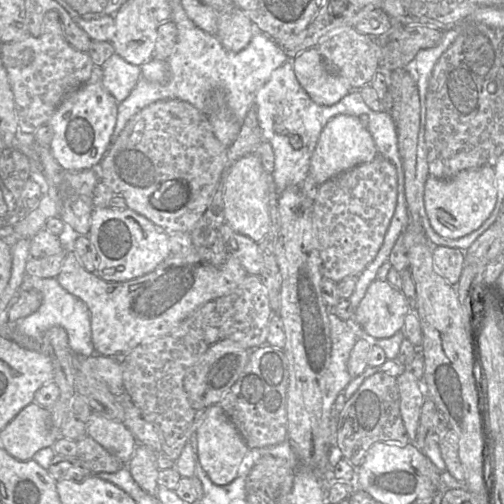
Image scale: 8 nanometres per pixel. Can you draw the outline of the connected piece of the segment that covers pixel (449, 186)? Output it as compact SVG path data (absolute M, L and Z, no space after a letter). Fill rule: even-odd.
M494 167L463 170L448 179L428 176L424 188L425 210L433 230L444 238L459 239L477 230L491 215L497 202Z

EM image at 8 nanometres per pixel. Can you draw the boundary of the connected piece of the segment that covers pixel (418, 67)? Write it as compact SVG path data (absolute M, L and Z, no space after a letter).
M462 21L451 29L444 31L441 40L436 46L418 51L410 63L410 68L414 72L414 81L420 101L426 100L427 87L435 63L454 42L464 26L465 21Z

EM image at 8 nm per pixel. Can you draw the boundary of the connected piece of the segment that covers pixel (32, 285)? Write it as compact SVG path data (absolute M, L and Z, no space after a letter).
M26 275L21 285L21 291L29 290L37 290L41 293L41 305L31 315L12 323L14 329L36 341L40 341L49 328L60 326L66 330L69 345L78 357L87 358L95 354L92 343L91 314L83 301L67 292L56 278L39 278Z

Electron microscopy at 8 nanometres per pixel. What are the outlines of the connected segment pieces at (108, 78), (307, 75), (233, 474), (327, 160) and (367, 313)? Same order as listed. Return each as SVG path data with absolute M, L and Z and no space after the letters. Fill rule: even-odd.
M113 54L100 68L100 78L106 90L120 103L126 99L141 78L141 69Z
M316 48L301 52L291 65L297 81L317 105L332 106L353 90L346 79L326 68Z
M213 405L204 411L196 436L198 459L211 481L219 486L231 483L237 477L241 461L249 448L220 405Z
M340 114L324 126L311 157L309 174L321 185L358 165L371 162L377 155L375 142L360 119Z
M375 279L355 308L353 321L358 332L370 340L389 338L401 331L406 315L411 311L411 304L401 290L393 287L387 280Z

